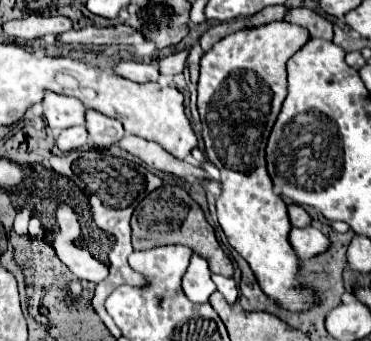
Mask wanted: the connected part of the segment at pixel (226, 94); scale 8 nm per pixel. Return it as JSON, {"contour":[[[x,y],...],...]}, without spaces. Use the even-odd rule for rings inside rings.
{"contour":[[[287,21],[241,29],[215,43],[203,55],[197,83],[205,153],[221,171],[221,193],[217,197],[219,225],[229,245],[251,265],[263,293],[289,311],[313,307],[315,297],[311,291],[297,289],[295,285],[299,261],[287,241],[291,223],[283,197],[273,191],[265,147],[287,97],[287,61],[307,39],[307,29]]]}

